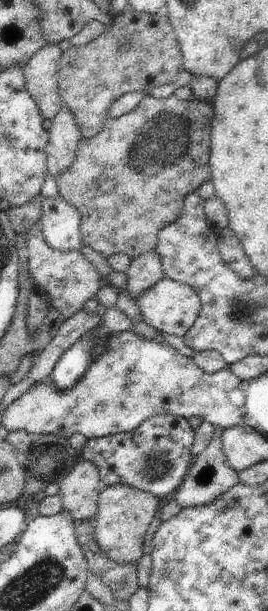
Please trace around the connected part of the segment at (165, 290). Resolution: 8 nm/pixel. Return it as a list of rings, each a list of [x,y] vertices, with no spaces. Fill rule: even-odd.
[[[166,276],[158,284],[148,288],[146,292],[142,292],[140,298],[136,300],[136,304],[140,308],[143,321],[148,326],[152,326],[152,328],[166,334],[174,334],[174,336],[184,336],[198,318],[202,308],[202,300],[192,286]]]

